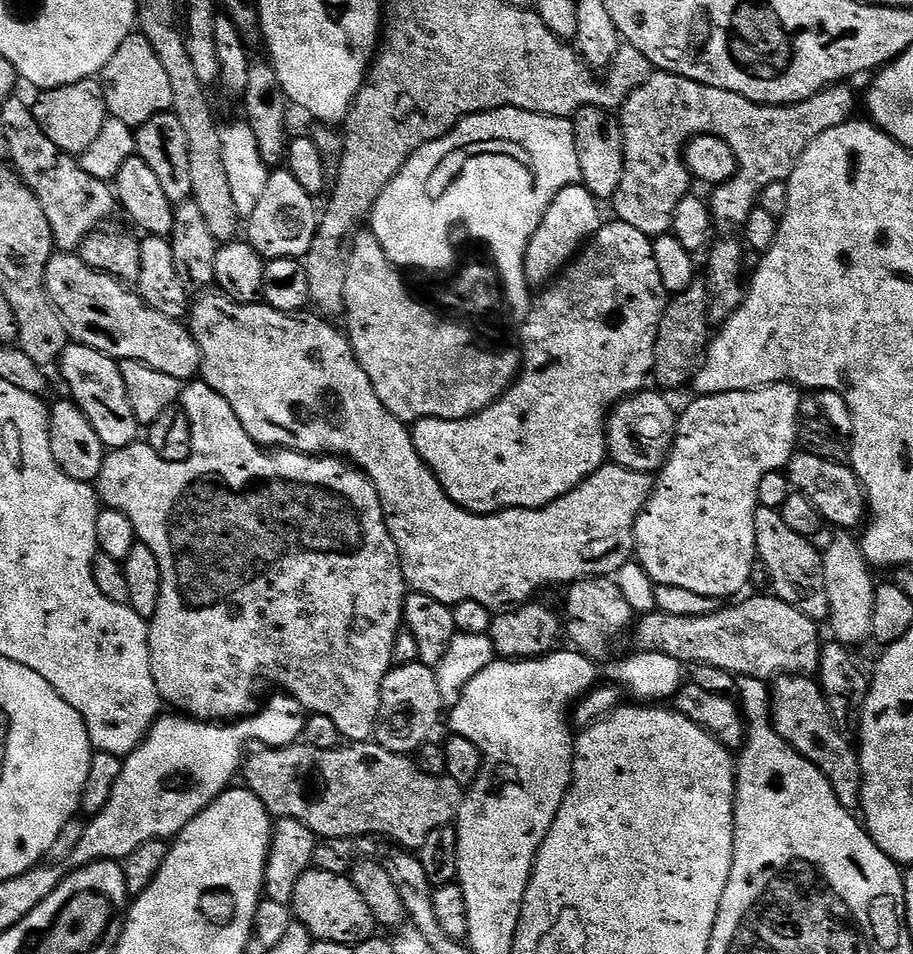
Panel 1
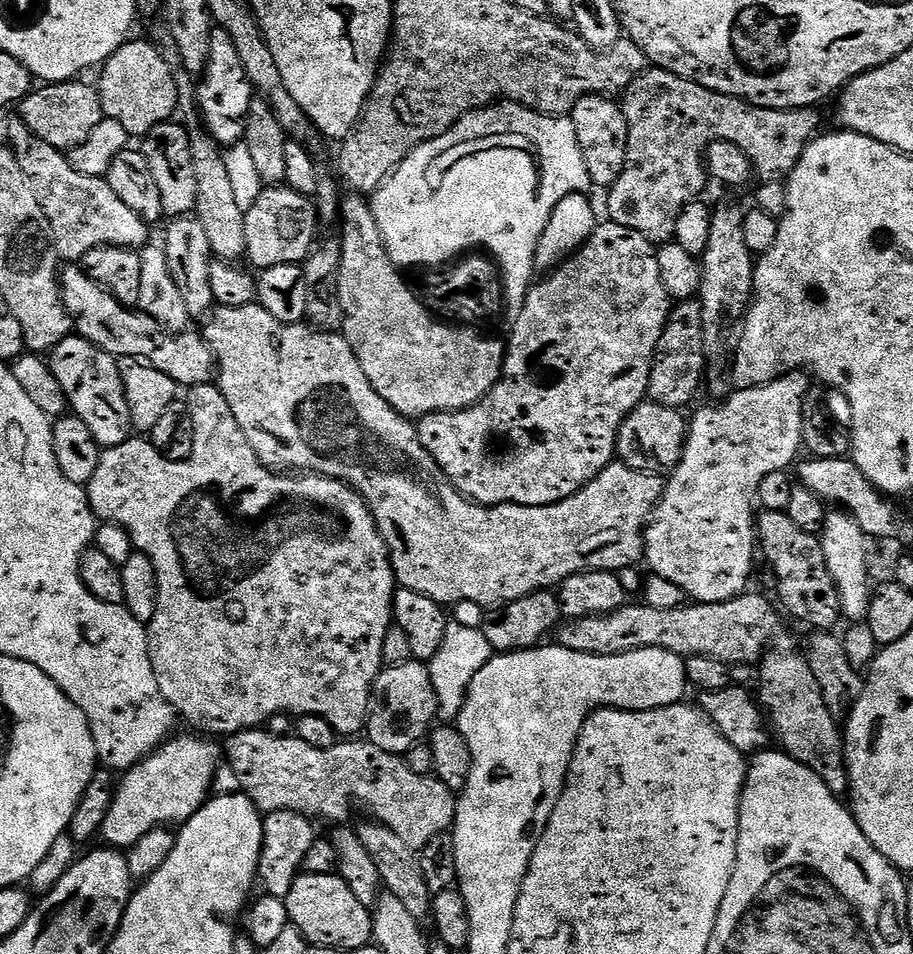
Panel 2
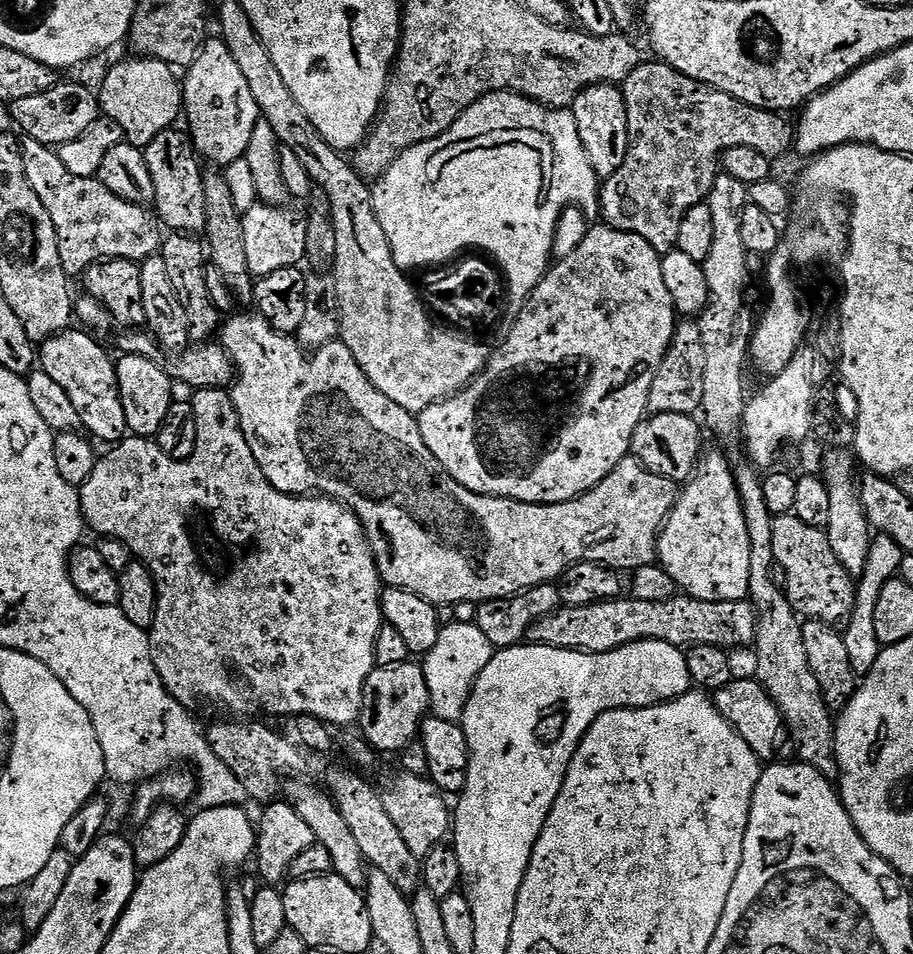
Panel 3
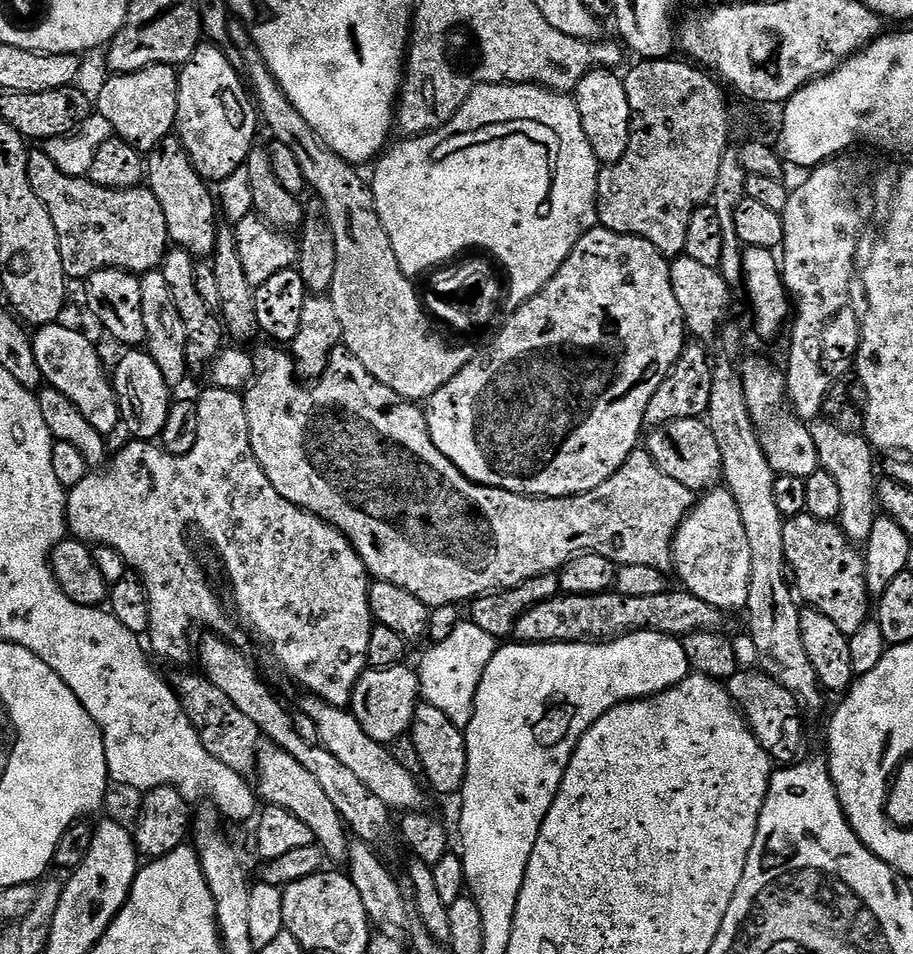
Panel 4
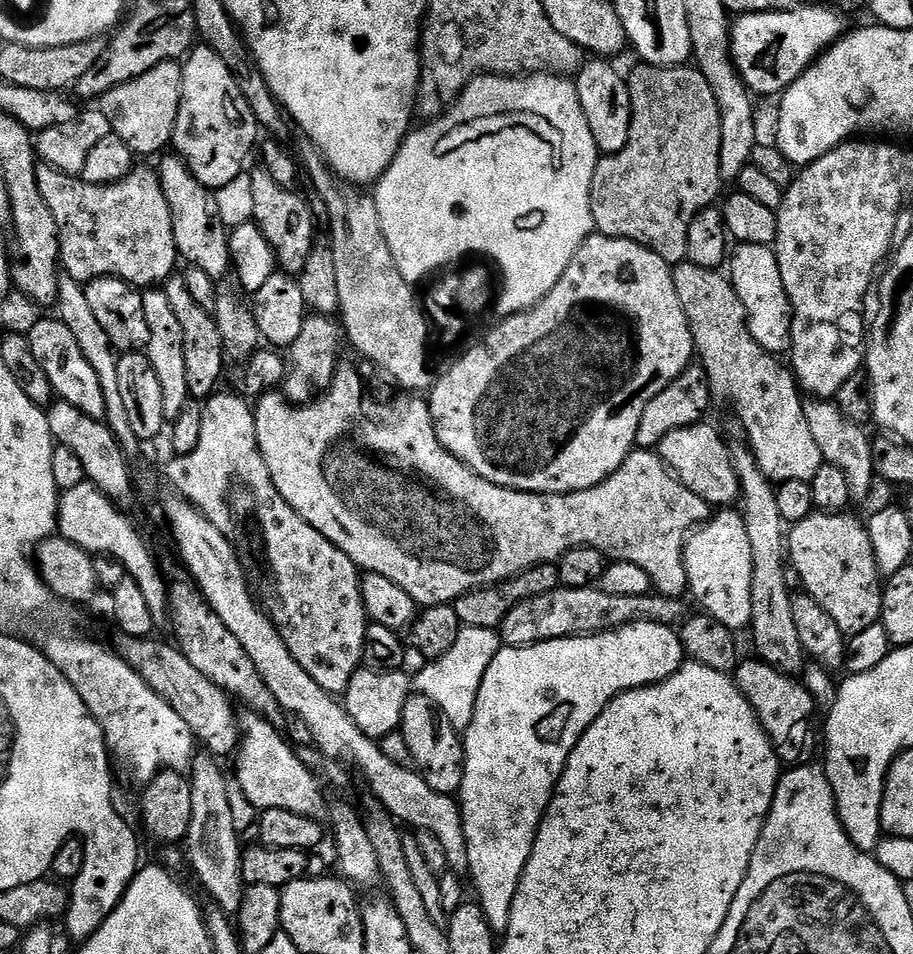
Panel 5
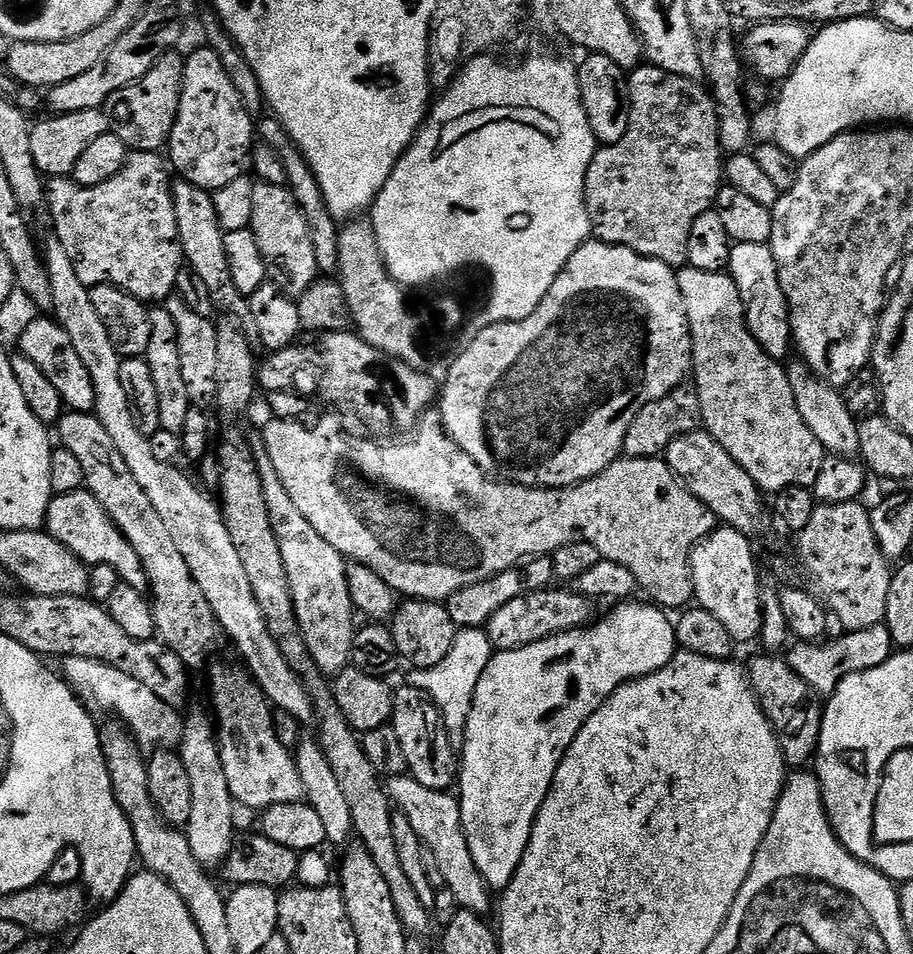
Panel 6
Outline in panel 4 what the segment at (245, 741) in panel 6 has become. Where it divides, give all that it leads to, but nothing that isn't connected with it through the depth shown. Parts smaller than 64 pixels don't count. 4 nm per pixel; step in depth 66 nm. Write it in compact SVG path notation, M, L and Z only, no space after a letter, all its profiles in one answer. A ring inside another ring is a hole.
M275 746L261 747L256 762L256 772L258 777L260 776L259 799L265 805L290 810L290 814L302 818L302 822L310 826L316 843L324 851L325 857L331 863L332 860L336 863L333 865L347 865L350 843L348 825L345 824L342 814L338 814L334 802L330 802L330 797L322 791L322 785L315 780L314 774L310 774L310 770L306 770L306 766L297 762L289 752Z

